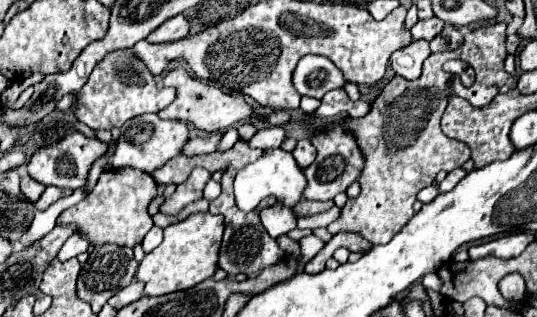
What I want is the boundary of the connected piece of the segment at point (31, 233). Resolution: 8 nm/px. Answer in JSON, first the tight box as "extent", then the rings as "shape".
{"extent":[16,189,86,249],"shape":[[[76,189],[70,197],[62,197],[62,199],[54,201],[46,211],[36,211],[30,227],[28,227],[28,229],[22,233],[22,237],[18,239],[16,249],[24,249],[24,247],[32,245],[34,241],[42,239],[44,235],[48,235],[48,233],[56,227],[58,215],[60,215],[64,209],[68,209],[70,205],[76,205],[78,201],[82,201],[84,197],[86,197],[84,191],[82,191],[82,189]]]}

